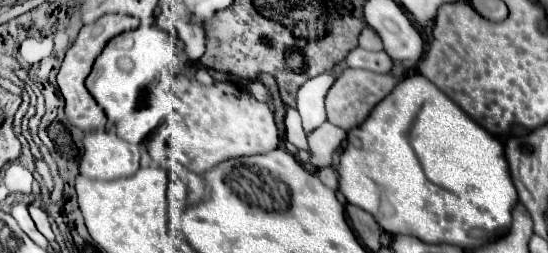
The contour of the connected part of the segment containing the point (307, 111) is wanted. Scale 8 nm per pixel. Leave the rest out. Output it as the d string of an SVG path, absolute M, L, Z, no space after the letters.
M327 72L325 76L315 76L311 80L307 80L299 92L297 92L297 106L299 106L299 114L303 118L303 130L305 134L311 134L315 128L319 128L325 122L325 108L323 108L323 98L327 92L319 92L319 82L323 86L331 86L333 84L333 76L331 72Z

